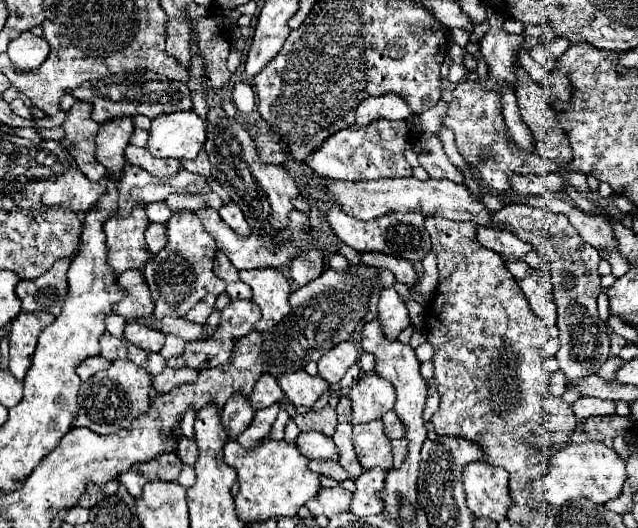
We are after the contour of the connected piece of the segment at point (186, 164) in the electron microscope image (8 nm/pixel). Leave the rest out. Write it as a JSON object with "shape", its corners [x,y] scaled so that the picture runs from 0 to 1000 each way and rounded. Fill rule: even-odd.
{"shape":[[[320,286],[310,290],[307,301],[288,301],[285,316],[298,328],[310,328],[310,331],[329,331],[329,305],[326,294]]]}

